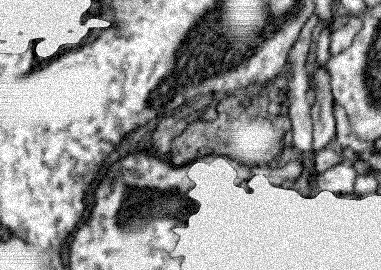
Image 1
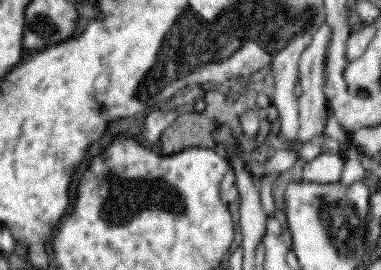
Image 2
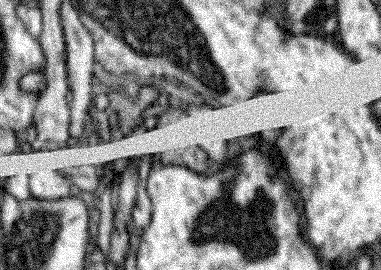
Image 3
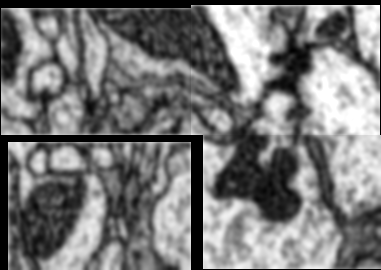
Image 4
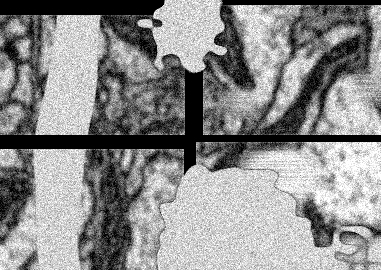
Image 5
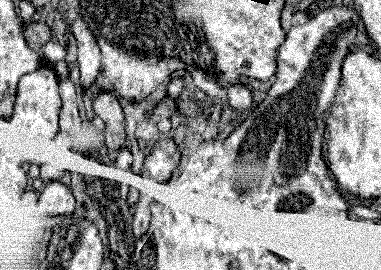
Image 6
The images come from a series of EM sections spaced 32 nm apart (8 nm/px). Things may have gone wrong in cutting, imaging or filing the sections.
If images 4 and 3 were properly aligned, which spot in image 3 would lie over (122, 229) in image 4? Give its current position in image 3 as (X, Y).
(106, 257)

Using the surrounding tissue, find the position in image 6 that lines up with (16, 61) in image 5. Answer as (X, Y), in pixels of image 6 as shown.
(58, 83)

